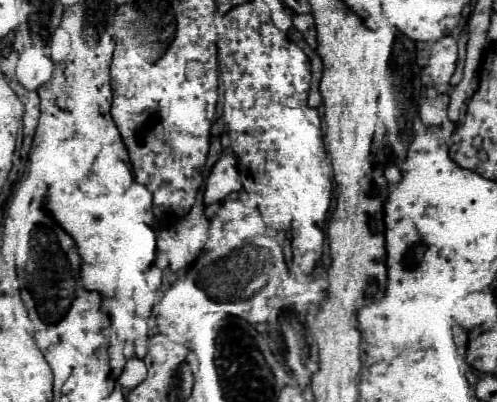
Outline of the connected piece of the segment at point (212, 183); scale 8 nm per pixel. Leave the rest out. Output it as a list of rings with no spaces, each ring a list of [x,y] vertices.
[[[229,154],[221,156],[221,160],[215,164],[207,178],[207,188],[205,188],[205,204],[213,204],[223,200],[229,192],[241,190],[241,174],[237,170],[237,160]]]

